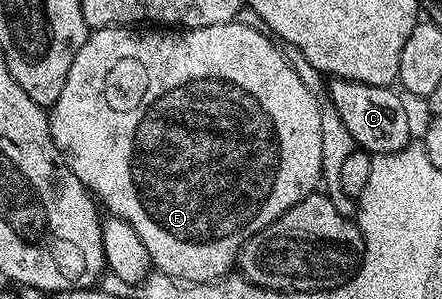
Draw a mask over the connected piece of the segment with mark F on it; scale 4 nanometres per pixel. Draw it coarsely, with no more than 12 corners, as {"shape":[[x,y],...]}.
{"shape":[[234,19],[90,32],[48,110],[156,272],[219,281],[322,180]]}

